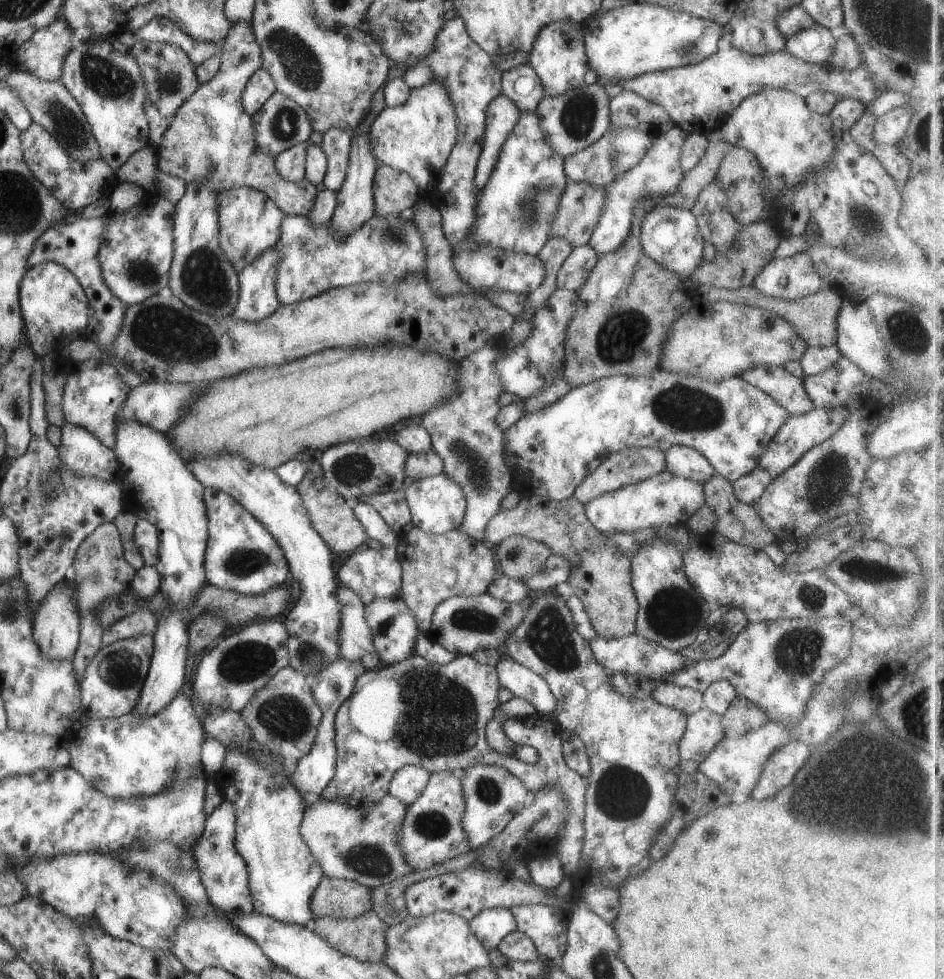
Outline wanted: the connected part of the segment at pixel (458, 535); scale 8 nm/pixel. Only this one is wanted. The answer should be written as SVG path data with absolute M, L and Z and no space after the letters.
M415 526L400 536L399 549L403 570L400 597L415 614L419 630L425 633L432 626L433 612L439 602L458 595L469 597L484 594L498 576L493 548L458 529L433 535Z

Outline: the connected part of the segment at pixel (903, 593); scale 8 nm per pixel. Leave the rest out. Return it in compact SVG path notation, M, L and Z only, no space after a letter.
M879 540L860 541L824 570L828 578L856 600L863 610L870 609L884 616L879 619L883 627L907 626L917 613L919 595L927 580L912 548L893 547Z

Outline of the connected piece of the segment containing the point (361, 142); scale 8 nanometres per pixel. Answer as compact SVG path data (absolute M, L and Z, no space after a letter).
M367 134L352 140L346 178L342 183L341 189L337 192L338 204L328 222L337 233L339 240L340 237L346 237L357 231L367 220L370 220L375 215L373 180L379 164L371 151Z

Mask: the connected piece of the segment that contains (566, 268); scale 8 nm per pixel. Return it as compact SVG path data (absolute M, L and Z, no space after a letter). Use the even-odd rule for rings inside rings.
M589 244L574 247L557 274L557 289L580 290L596 266L598 255Z

